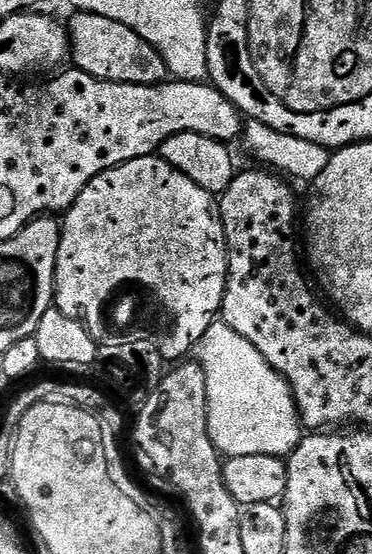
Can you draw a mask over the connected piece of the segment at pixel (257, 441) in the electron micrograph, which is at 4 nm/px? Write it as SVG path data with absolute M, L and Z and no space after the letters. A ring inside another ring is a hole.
M216 322L197 342L196 363L206 380L206 430L219 453L226 458L248 454L289 457L304 435L298 408L286 380L268 366L252 342Z

